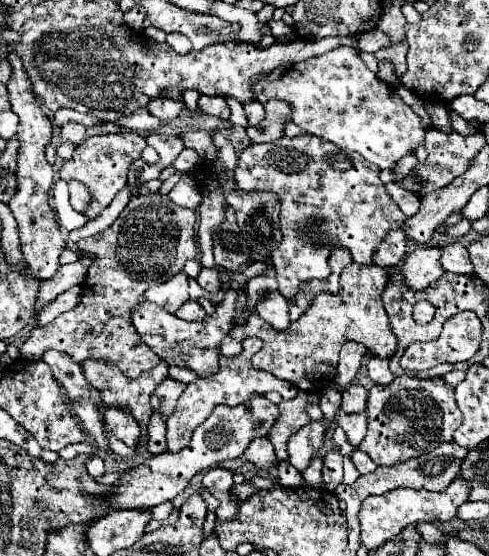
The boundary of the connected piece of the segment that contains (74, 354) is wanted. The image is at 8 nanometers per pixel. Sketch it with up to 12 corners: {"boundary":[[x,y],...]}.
{"boundary":[[131,197],[109,229],[81,303],[35,327],[49,349],[115,363],[129,379],[161,359],[131,309],[197,255],[195,211]]}

